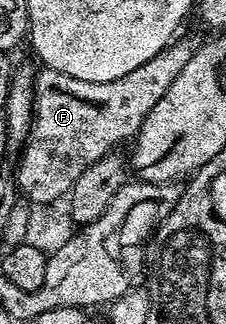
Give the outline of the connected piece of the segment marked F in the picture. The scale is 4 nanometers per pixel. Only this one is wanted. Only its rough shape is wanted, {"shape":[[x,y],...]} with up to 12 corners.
{"shape":[[175,39],[116,82],[43,67],[16,160],[34,206],[137,137],[188,66]]}

